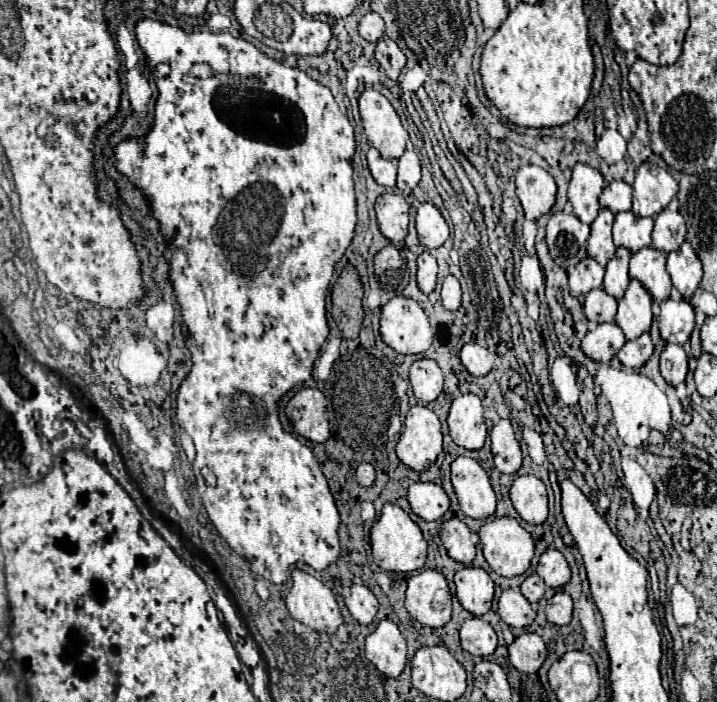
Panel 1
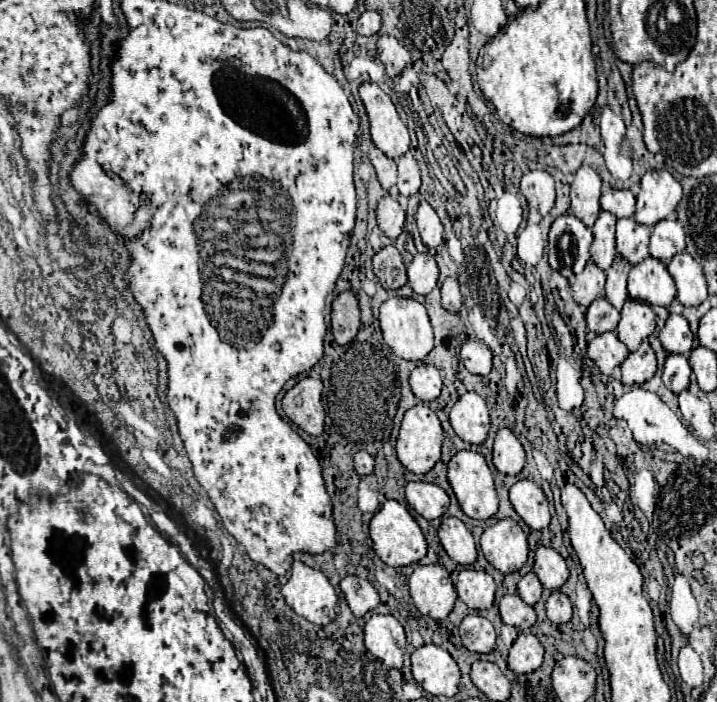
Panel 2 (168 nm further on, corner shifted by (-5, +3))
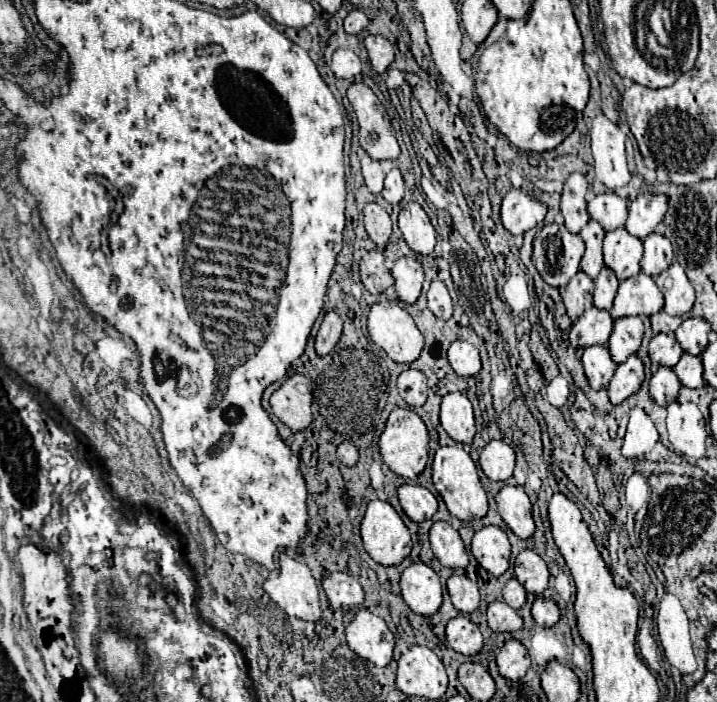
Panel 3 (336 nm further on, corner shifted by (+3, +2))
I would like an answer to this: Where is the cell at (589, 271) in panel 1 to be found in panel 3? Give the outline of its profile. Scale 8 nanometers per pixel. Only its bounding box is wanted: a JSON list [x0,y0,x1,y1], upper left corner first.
[563,271,593,321]

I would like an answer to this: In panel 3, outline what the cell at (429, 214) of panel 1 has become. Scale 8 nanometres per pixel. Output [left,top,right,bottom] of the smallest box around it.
[399,201,435,255]

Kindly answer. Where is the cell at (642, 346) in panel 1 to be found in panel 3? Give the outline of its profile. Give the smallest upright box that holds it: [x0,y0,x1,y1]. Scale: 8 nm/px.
[607,355,645,405]

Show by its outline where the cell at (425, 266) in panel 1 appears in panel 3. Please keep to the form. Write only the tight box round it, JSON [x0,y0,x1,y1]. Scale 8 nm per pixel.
[391,257,425,303]

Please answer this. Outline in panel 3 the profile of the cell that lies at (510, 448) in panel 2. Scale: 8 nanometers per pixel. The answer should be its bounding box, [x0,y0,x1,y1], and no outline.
[479,439,515,481]

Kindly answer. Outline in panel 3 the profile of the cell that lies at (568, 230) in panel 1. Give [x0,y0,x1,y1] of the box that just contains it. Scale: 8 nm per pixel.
[533,225,585,287]

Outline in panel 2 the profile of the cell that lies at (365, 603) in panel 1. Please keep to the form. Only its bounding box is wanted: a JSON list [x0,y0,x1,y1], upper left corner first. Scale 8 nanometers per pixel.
[339,576,379,618]

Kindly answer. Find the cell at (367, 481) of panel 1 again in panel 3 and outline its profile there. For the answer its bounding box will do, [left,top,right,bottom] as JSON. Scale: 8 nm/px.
[337,441,359,467]

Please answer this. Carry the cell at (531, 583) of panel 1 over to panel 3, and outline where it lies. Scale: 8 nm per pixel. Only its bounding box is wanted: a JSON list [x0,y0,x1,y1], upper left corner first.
[503,577,527,609]

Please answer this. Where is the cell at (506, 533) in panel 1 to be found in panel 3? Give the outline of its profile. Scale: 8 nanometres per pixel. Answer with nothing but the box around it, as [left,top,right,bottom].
[471,527,511,577]

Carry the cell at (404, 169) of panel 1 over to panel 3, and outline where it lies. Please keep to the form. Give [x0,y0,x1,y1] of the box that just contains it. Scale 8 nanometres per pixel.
[381,167,405,203]

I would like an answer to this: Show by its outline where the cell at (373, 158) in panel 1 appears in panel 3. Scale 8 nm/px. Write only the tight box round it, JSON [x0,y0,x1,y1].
[357,149,385,195]

